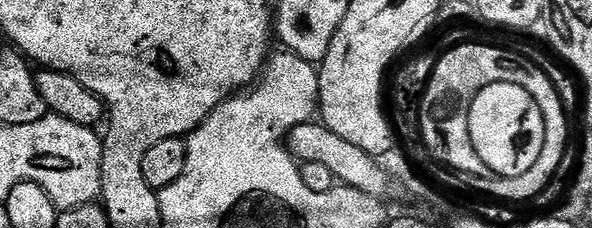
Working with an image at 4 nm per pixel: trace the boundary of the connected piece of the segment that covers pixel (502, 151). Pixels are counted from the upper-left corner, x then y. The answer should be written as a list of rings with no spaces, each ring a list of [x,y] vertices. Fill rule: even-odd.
[[[498,82],[486,86],[470,108],[470,142],[493,177],[516,178],[538,162],[543,144],[543,116],[538,103],[522,86]]]

